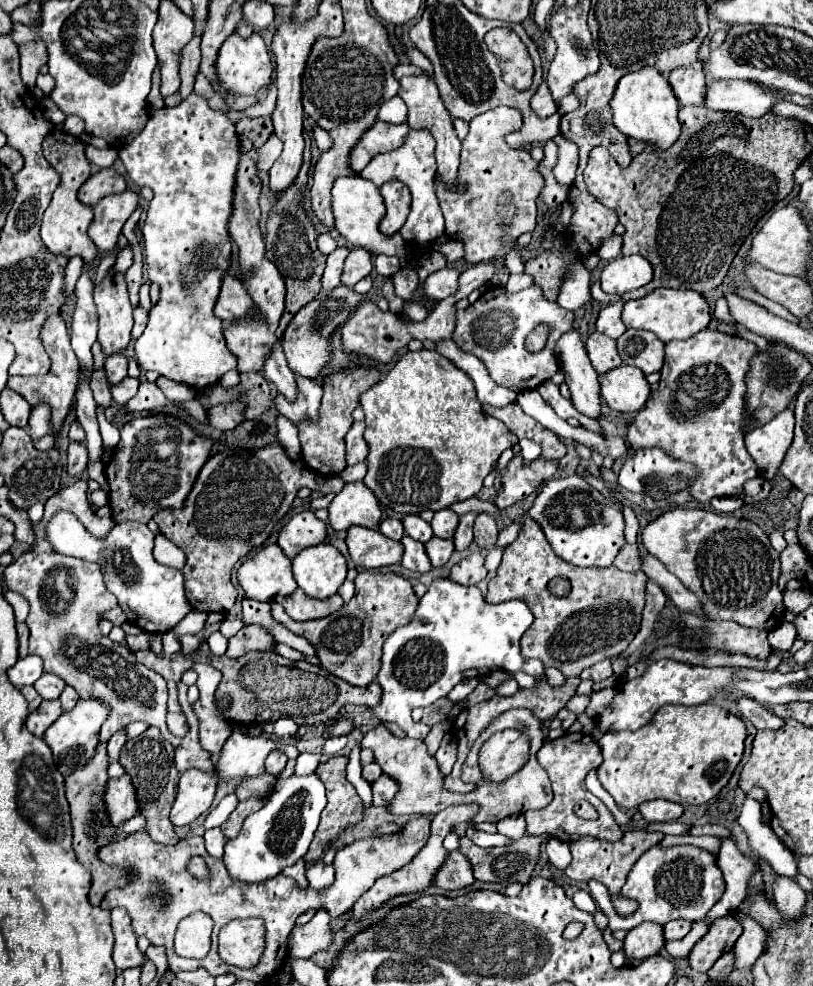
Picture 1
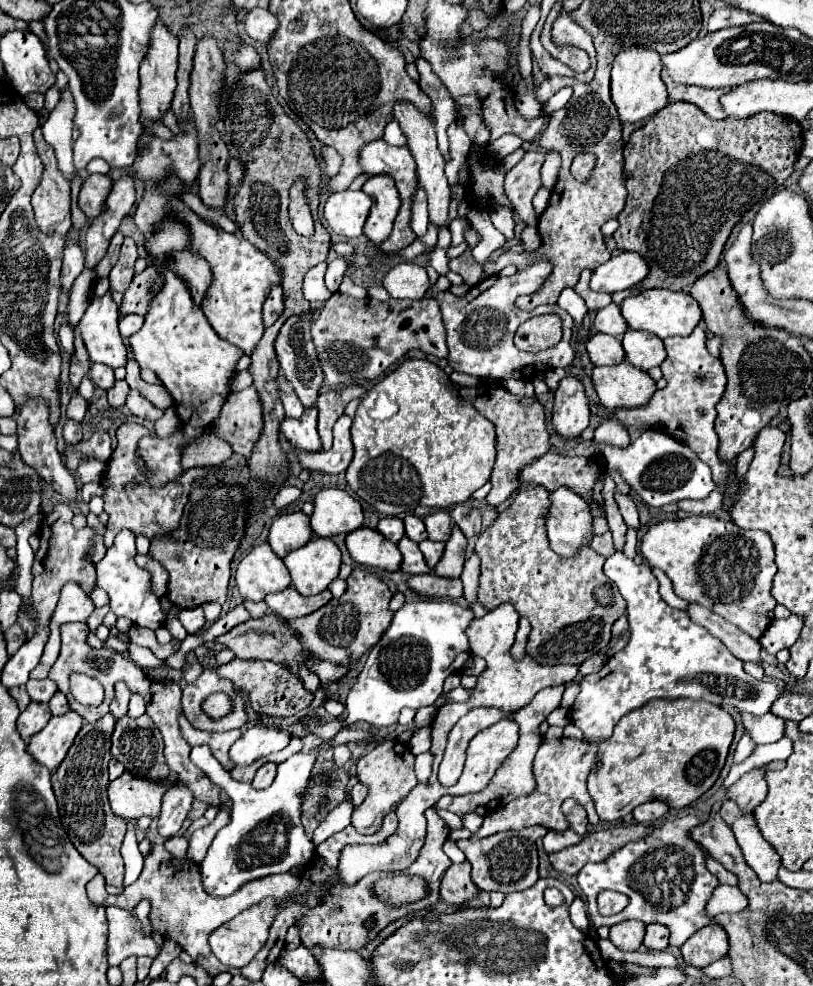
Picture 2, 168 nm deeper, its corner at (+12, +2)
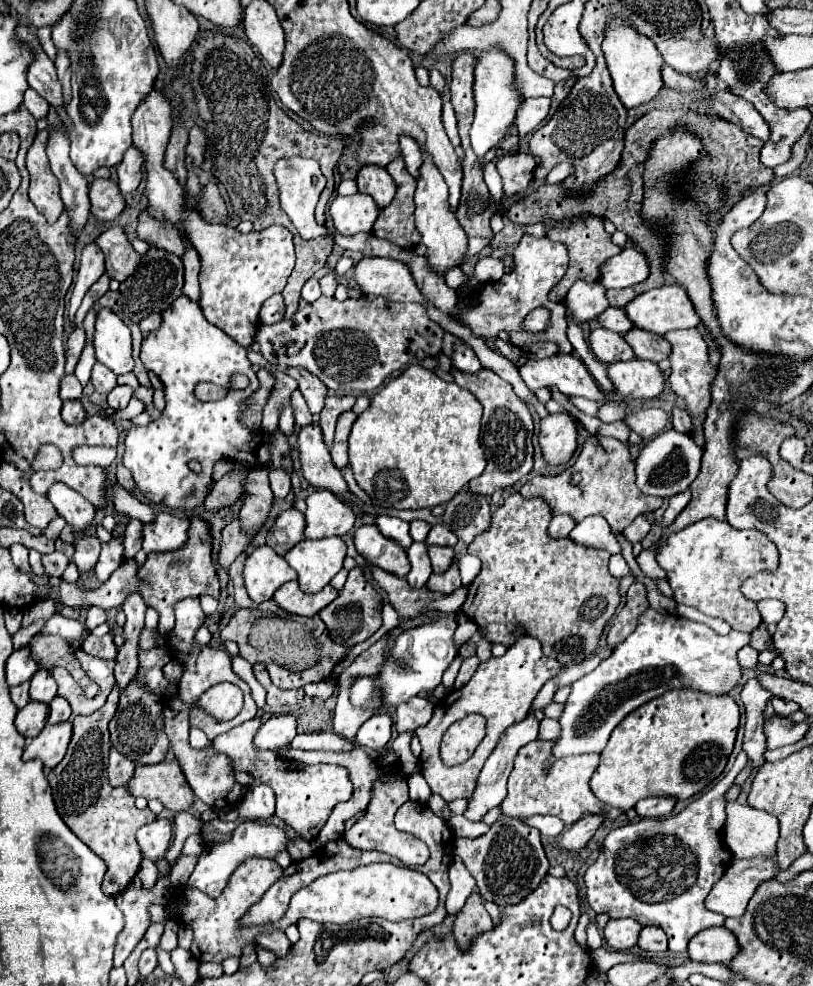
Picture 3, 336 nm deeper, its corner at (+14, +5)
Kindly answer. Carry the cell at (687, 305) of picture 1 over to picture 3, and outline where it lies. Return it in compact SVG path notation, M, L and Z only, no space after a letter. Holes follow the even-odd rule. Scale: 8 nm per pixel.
M663 285L637 295L625 305L625 313L635 327L655 335L665 335L673 329L697 327L701 323L685 289L679 285Z

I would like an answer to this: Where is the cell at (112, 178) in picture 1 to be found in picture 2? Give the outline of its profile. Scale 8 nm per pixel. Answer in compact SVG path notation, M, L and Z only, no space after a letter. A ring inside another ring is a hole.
M91 174L79 192L79 208L83 210L83 214L93 220L95 216L103 214L105 208L105 200L107 194L111 192L111 178L109 176L101 176L101 174Z

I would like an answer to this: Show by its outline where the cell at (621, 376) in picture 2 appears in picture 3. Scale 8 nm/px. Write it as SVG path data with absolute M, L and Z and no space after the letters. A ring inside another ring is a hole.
M631 359L607 365L609 379L613 381L613 391L623 399L653 399L663 391L663 373L651 361Z

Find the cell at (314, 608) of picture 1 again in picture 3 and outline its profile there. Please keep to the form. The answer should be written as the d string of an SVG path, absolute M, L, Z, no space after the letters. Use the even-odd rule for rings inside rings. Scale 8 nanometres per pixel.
M291 581L291 583L281 585L281 587L277 589L277 593L273 595L275 603L277 603L283 611L287 611L287 613L291 613L291 615L305 615L305 617L317 615L317 613L319 613L323 607L327 607L335 597L337 597L337 591L335 591L331 585L323 587L323 589L321 589L319 593L315 593L315 595L307 595L307 593L303 593L303 591L299 589L297 581Z

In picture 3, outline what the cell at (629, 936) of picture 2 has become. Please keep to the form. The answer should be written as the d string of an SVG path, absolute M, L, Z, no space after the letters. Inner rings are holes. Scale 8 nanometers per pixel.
M611 919L605 925L603 935L605 935L609 947L613 947L617 951L627 951L637 945L639 931L641 931L641 925L633 919Z

